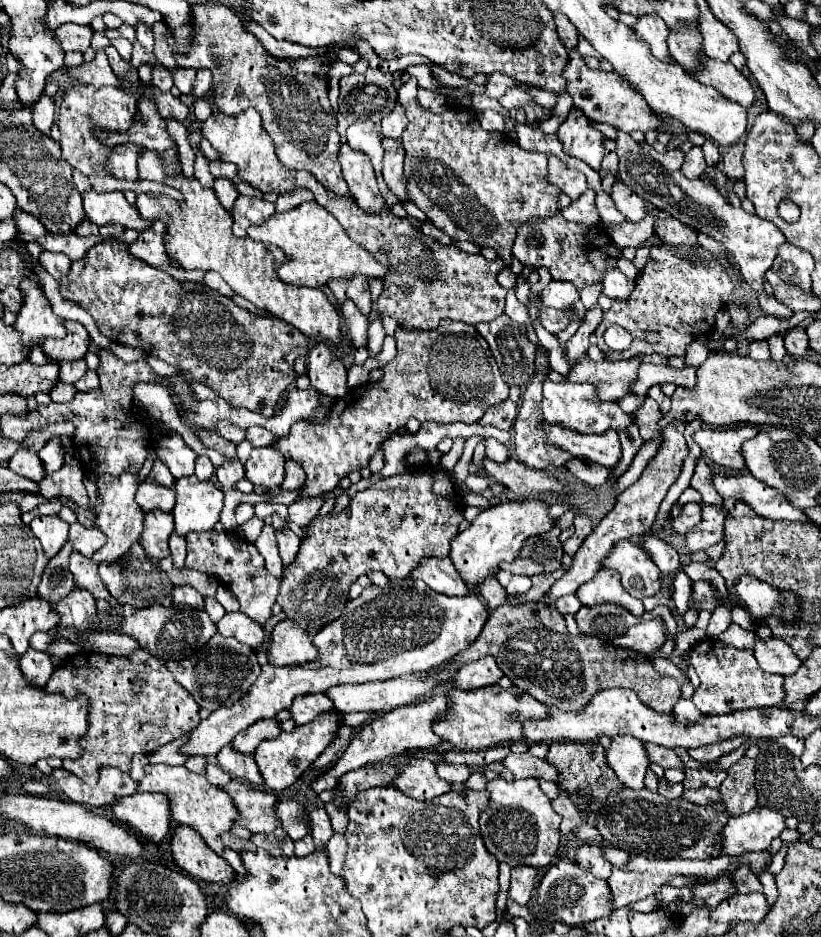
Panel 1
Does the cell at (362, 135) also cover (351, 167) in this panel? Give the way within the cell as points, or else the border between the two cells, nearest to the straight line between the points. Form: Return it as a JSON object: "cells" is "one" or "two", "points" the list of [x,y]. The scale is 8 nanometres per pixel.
{"cells":"two","points":[[347,144],[350,145],[351,148],[359,149],[366,153],[366,155],[371,159],[373,168],[375,169],[376,173]]}

